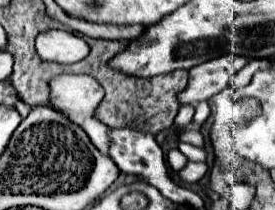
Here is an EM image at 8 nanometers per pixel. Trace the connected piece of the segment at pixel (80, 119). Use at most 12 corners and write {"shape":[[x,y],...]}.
{"shape":[[89,74],[49,80],[49,106],[107,154],[109,128],[92,103],[104,89]]}

